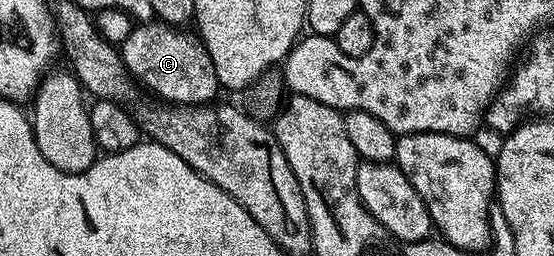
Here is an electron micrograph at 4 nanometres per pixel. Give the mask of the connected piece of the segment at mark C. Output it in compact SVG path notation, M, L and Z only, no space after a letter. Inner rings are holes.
M161 22L139 23L120 45L122 62L131 77L155 92L162 99L159 101L174 106L206 106L220 92L216 66L212 66L212 58L208 58L208 50L201 40L184 32L181 27Z

